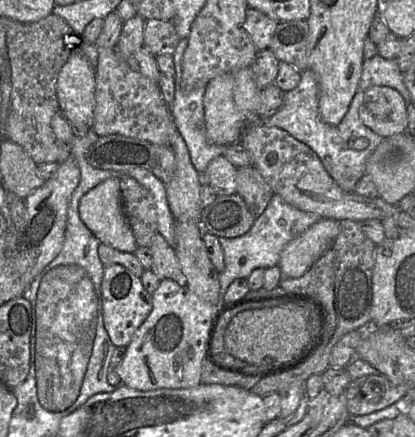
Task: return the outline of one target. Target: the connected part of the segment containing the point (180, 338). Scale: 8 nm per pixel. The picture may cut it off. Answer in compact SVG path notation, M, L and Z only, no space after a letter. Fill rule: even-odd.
M169 278L160 280L159 286L151 296L153 308L132 336L118 368L122 384L141 391L160 388L183 389L200 385L204 346L215 307L202 300L188 286L180 286Z

